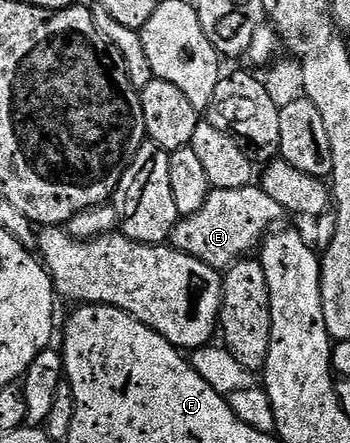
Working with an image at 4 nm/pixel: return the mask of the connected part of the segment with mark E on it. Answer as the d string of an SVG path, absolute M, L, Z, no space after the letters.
M251 183L248 187L240 187L236 191L211 189L204 199L204 205L198 211L178 218L169 244L181 253L192 255L222 271L235 261L253 254L266 240L272 227L279 224L277 221L281 217L284 217L281 205L270 199L257 184Z

